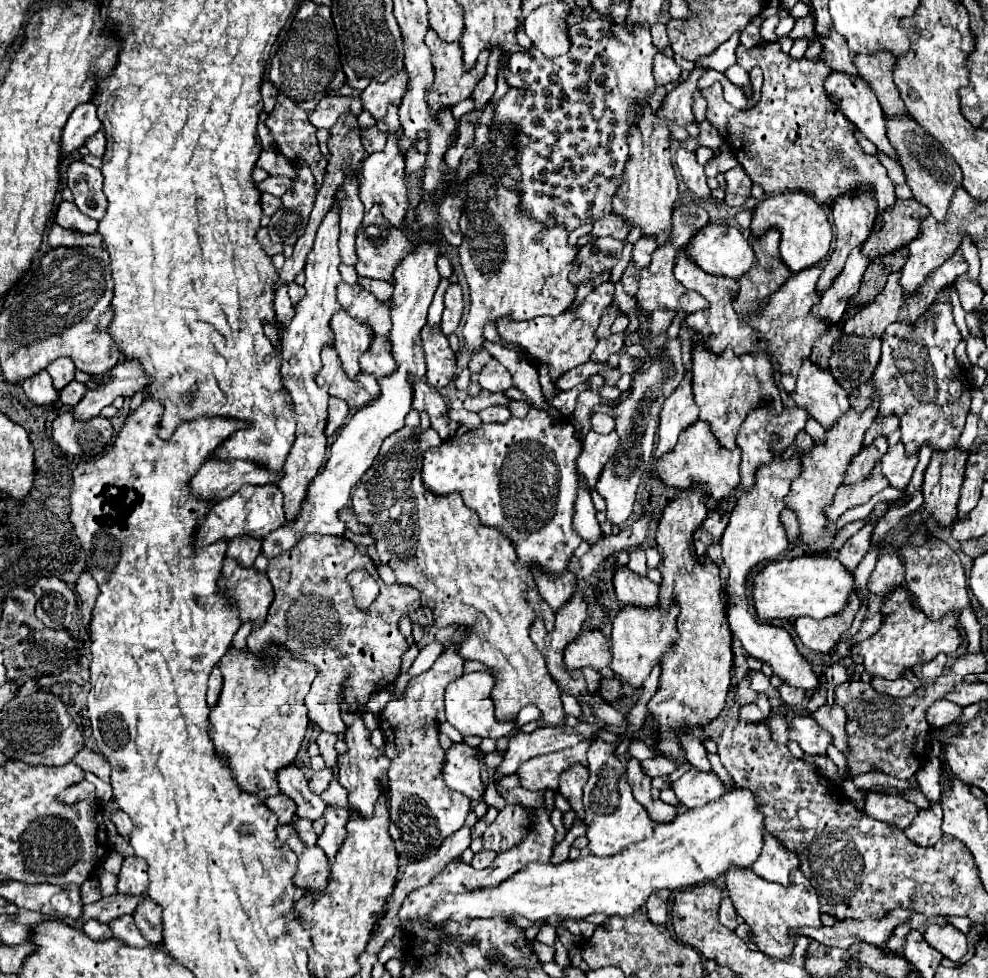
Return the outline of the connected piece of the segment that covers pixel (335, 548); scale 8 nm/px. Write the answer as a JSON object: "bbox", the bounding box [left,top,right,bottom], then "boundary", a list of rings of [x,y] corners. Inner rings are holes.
{"bbox":[248,536,422,734],"boundary":[[[306,536],[298,542],[294,550],[270,560],[268,578],[274,586],[274,602],[268,610],[264,626],[248,636],[248,650],[264,662],[274,662],[274,658],[264,656],[274,646],[290,652],[298,660],[314,664],[318,674],[314,678],[312,690],[308,692],[308,718],[326,732],[342,734],[346,732],[346,722],[342,720],[342,700],[346,700],[346,704],[366,704],[376,690],[390,686],[398,678],[400,658],[408,650],[406,638],[398,630],[398,620],[402,616],[410,616],[414,610],[422,606],[420,592],[408,586],[386,586],[378,576],[378,570],[370,556],[358,552],[354,542],[350,542],[344,536]],[[360,568],[368,570],[380,586],[380,596],[368,610],[356,608],[352,600],[352,588],[346,582],[346,574]]]}

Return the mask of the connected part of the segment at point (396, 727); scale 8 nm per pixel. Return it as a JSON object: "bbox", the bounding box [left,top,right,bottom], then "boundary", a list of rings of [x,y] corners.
{"bbox":[380,648,470,862],"boundary":[[[442,648],[436,662],[408,682],[404,696],[386,704],[380,714],[380,730],[384,732],[384,754],[390,758],[390,836],[396,852],[410,862],[428,858],[442,840],[464,826],[470,810],[470,798],[462,792],[446,788],[442,780],[444,750],[438,742],[436,714],[444,708],[444,690],[462,676],[464,660],[456,648]]]}

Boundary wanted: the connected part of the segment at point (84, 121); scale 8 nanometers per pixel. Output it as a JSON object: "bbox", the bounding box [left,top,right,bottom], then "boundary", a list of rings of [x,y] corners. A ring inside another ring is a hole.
{"bbox":[62,102,102,156],"boundary":[[[84,102],[82,106],[78,106],[66,126],[64,126],[64,134],[62,134],[62,150],[68,156],[72,150],[80,148],[84,144],[84,140],[92,134],[96,134],[102,128],[100,118],[96,116],[96,104],[94,102]]]}

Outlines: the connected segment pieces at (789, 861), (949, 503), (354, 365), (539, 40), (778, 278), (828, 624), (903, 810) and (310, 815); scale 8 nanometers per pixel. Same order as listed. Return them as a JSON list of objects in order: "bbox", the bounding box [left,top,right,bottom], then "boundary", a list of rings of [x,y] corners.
[{"bbox":[752,832,800,886],"boundary":[[[766,832],[764,848],[762,848],[758,860],[754,862],[752,870],[758,876],[762,876],[764,880],[778,882],[778,884],[786,886],[786,884],[790,884],[790,872],[796,868],[800,868],[798,856],[790,850],[784,850],[780,846],[780,842],[770,832]]]},{"bbox":[922,448,966,526],"boundary":[[[952,448],[948,452],[934,452],[926,468],[922,484],[924,512],[930,514],[938,526],[950,526],[958,518],[958,496],[964,480],[966,452]]]},{"bbox":[330,310,374,378],"boundary":[[[346,310],[334,314],[330,328],[334,332],[336,352],[342,360],[348,378],[356,378],[360,372],[358,360],[370,348],[374,340],[374,332],[368,326],[362,326],[356,320],[352,320]]]},{"bbox":[526,2,570,58],"boundary":[[[550,2],[538,6],[526,18],[526,34],[532,38],[532,44],[544,52],[544,56],[554,58],[566,54],[568,40],[568,24],[570,6],[566,2]]]},{"bbox":[734,230,790,316],"boundary":[[[770,230],[762,238],[752,238],[750,244],[756,252],[758,266],[738,278],[740,284],[740,296],[734,302],[734,310],[738,316],[756,316],[760,312],[760,298],[772,296],[774,290],[778,290],[790,276],[790,268],[782,264],[782,258],[778,256],[778,246],[780,246],[780,230]]]},{"bbox":[794,594,860,654],"boundary":[[[852,594],[848,600],[848,606],[838,616],[830,616],[824,620],[800,617],[794,622],[794,628],[806,648],[826,654],[836,646],[836,642],[842,638],[842,634],[852,626],[852,620],[858,610],[860,610],[860,598],[856,594]]]},{"bbox":[864,790,918,830],"boundary":[[[890,790],[888,796],[868,794],[864,812],[874,820],[880,820],[880,822],[886,822],[898,830],[904,830],[910,826],[912,818],[918,814],[918,808],[916,808],[916,804],[904,800],[900,796],[900,792]]]},{"bbox":[278,766,326,822],"boundary":[[[296,766],[282,768],[278,772],[278,786],[280,786],[280,792],[290,796],[290,800],[296,804],[296,816],[308,818],[312,822],[322,818],[326,804],[318,794],[310,790],[308,780],[300,768]]]}]

